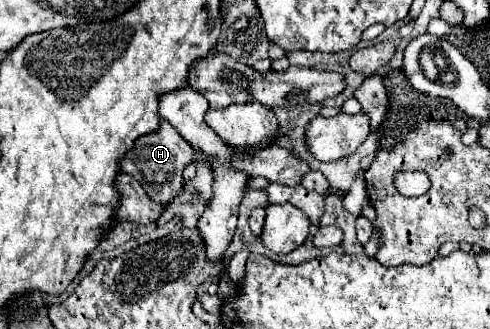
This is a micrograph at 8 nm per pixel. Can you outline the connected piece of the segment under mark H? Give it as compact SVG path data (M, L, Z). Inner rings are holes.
M161 120L159 130L139 136L135 140L133 148L121 158L121 170L137 178L153 200L167 204L181 194L183 188L181 172L191 160L193 160L193 148L177 134L177 130L173 130L173 126L169 126L169 122Z

